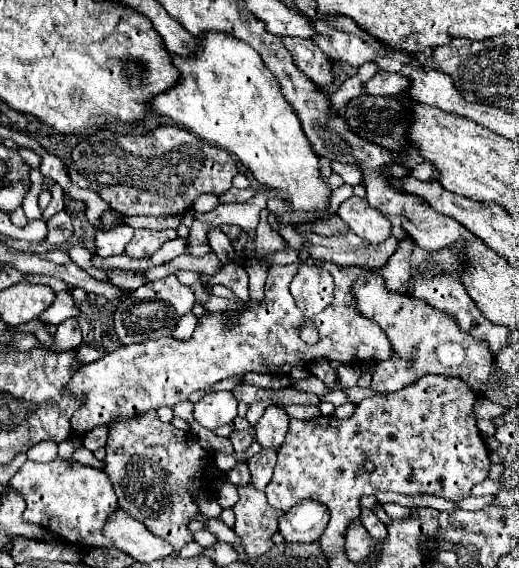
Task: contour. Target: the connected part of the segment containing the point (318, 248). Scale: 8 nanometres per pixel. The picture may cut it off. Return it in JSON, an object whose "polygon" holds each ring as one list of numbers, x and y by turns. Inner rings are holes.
{"polygon":[[292,228,290,232,284,232,282,238,286,240,288,248,292,248,292,250,300,252,306,248,312,260,330,260,334,264,344,264,344,266,350,264,350,266,366,266,366,268,372,268,374,264,378,268,384,268,388,258,396,252,396,246,398,246,398,240,394,236,390,236,386,242,374,246,374,244,362,240,360,236,352,234,352,232,348,232,346,236,322,236,322,234,314,234,314,232,298,232,296,228]]}

